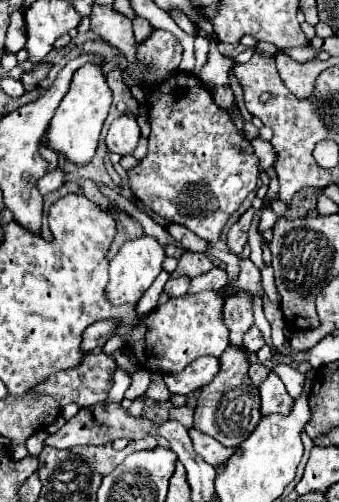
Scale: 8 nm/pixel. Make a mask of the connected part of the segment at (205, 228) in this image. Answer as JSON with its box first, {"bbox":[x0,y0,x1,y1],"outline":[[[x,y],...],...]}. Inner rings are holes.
{"bbox":[128,73,260,243],"outline":[[[174,73],[166,81],[158,83],[156,89],[150,89],[148,113],[152,123],[148,155],[128,171],[128,185],[134,197],[172,223],[188,227],[200,239],[208,243],[218,241],[228,217],[238,209],[244,197],[256,189],[260,169],[250,141],[238,133],[230,115],[214,103],[212,93],[190,73]]]}

